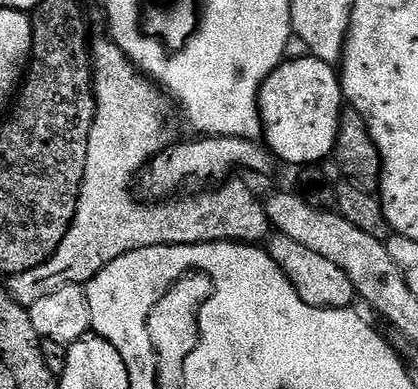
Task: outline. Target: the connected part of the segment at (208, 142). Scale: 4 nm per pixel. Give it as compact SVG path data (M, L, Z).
M228 135L196 137L193 143L180 143L177 147L172 145L161 151L160 154L155 155L151 163L140 172L138 187L141 192L144 190L148 194L145 196L149 200L164 201L169 197L175 196L179 192L176 190L179 187L186 186L187 183L216 185L221 181L227 180L233 172L240 168L273 174L275 172L274 165L276 166L275 156L257 140L231 138Z

